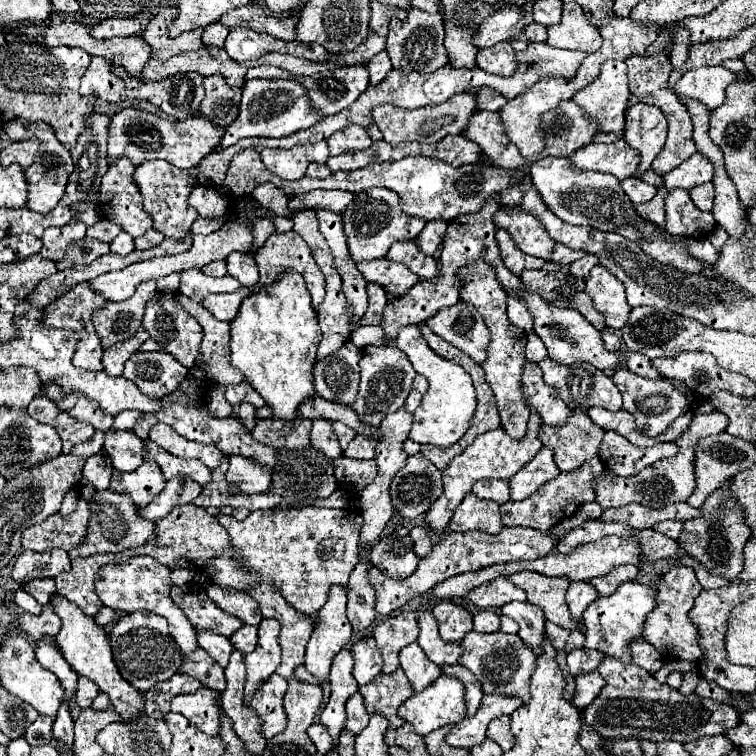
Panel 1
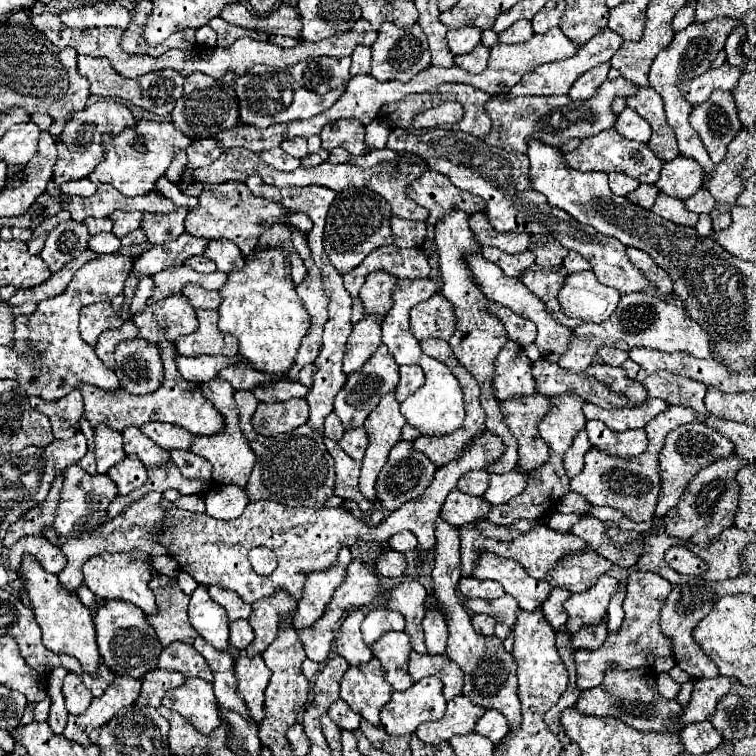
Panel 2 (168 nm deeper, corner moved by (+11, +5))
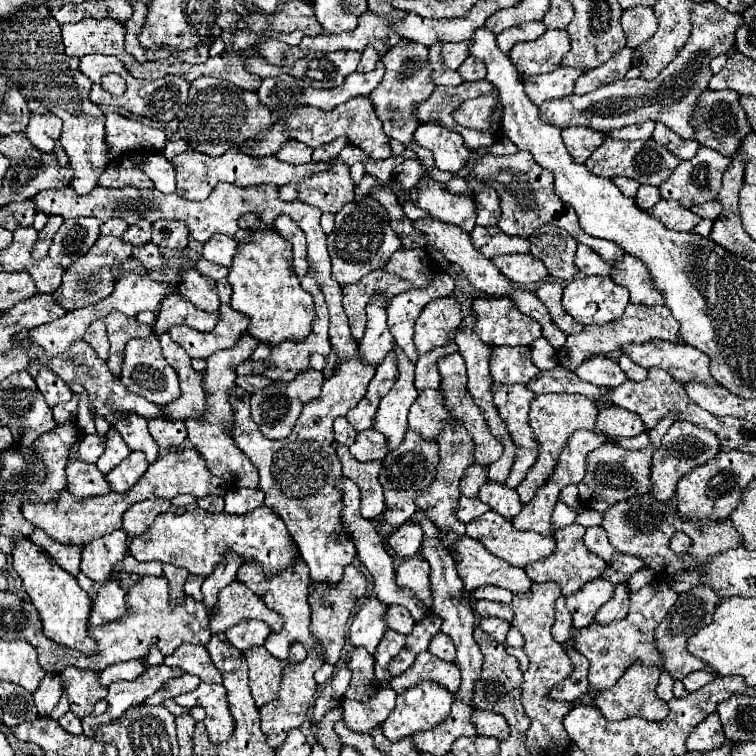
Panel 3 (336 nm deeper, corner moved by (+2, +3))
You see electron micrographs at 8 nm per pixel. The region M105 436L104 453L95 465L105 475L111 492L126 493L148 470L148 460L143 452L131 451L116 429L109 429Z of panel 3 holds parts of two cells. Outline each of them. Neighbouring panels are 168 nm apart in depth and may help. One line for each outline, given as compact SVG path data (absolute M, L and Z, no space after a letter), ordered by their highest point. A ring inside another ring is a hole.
M109 429L108 434L105 436L107 441L104 453L102 453L95 465L98 466L99 471L107 475L116 465L124 461L126 457L129 457L131 449L125 445L124 439L120 437L116 429Z
M131 451L129 457L105 475L111 492L126 493L133 489L133 485L144 475L148 467L148 460L143 452Z

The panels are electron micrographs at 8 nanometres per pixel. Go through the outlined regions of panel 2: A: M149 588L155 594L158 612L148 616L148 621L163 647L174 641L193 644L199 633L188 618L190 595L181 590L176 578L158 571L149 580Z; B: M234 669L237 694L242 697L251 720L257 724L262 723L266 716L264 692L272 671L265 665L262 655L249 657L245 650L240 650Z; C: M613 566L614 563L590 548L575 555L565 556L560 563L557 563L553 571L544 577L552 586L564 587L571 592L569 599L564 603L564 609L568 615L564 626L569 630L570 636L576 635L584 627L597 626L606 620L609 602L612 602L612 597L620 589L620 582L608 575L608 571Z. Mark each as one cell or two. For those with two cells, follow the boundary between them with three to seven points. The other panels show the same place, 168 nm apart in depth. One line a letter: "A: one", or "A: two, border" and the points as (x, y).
A: one
B: one
C: two, border (607, 573), (605, 572), (585, 590), (571, 594)

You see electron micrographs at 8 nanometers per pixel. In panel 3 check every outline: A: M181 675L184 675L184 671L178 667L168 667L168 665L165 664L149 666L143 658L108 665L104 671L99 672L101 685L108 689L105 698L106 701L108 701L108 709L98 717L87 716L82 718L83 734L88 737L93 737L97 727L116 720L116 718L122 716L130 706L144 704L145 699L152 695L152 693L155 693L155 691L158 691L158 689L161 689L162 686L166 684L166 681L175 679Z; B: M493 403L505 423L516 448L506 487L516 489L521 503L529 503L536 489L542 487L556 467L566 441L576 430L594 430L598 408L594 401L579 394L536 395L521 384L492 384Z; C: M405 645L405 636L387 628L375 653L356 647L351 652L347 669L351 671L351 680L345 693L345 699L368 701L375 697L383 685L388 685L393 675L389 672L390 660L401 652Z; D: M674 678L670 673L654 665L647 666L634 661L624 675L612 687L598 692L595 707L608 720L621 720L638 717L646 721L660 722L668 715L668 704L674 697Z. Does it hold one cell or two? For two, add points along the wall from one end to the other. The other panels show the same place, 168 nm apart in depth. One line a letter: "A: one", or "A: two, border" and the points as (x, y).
A: two, border (148, 665), (133, 680), (116, 680), (107, 687)
B: two, border (536, 395), (529, 404), (528, 423), (533, 439), (538, 445), (538, 452), (515, 488)
C: two, border (373, 654), (373, 674), (381, 685)
D: two, border (662, 669), (654, 693), (666, 702)

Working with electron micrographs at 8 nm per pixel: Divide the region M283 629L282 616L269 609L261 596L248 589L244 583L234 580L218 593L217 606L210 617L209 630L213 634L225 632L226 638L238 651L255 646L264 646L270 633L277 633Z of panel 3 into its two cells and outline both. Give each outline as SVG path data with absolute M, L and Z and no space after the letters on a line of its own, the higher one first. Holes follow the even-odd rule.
M234 580L218 593L217 606L210 617L209 630L213 634L226 632L242 620L258 619L269 625L271 632L283 629L282 616L269 609L261 596Z
M253 619L239 621L237 625L226 630L225 635L238 651L244 652L250 647L264 646L270 633L269 625L258 619Z

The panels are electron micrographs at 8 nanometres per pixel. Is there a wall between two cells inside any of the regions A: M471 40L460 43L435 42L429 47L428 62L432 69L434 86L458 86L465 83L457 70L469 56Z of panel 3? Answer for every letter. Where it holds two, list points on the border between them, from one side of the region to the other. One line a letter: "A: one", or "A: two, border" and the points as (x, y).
A: two, border (442, 44), (439, 53), (441, 61), (449, 68), (456, 70)

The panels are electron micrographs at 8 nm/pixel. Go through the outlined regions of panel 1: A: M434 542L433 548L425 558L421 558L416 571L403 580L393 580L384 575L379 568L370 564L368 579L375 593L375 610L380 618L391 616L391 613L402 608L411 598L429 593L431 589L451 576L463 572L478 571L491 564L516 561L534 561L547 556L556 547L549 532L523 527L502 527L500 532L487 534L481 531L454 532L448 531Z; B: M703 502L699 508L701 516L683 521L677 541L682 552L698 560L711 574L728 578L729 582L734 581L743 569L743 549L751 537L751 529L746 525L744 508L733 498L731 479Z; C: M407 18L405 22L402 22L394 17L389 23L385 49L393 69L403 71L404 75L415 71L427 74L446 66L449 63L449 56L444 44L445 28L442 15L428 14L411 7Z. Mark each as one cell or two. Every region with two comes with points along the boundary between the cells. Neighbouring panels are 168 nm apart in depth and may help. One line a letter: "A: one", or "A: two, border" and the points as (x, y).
A: one
B: one
C: one

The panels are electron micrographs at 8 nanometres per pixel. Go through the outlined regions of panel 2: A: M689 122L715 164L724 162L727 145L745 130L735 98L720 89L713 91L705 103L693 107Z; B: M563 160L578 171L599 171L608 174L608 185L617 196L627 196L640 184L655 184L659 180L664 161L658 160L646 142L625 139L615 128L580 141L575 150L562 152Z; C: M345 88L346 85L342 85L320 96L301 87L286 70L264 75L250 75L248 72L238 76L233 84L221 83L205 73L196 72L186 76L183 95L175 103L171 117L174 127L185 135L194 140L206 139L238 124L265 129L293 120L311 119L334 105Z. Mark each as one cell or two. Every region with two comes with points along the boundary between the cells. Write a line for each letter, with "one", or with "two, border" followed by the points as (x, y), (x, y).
A: one
B: two, border (607, 173), (616, 171), (628, 174), (639, 184)
C: two, border (233, 84), (233, 90), (239, 104), (238, 116), (240, 123)

